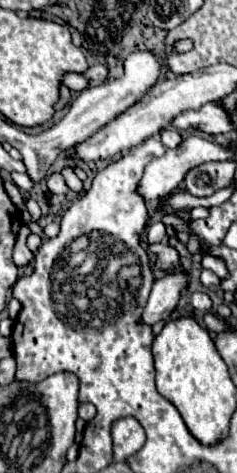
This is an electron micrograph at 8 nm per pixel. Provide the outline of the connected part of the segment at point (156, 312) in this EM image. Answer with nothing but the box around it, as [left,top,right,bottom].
[139,271,187,325]

